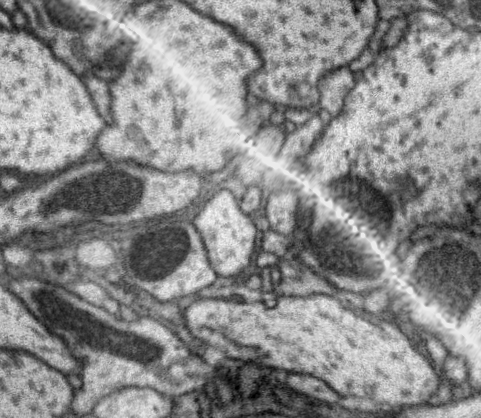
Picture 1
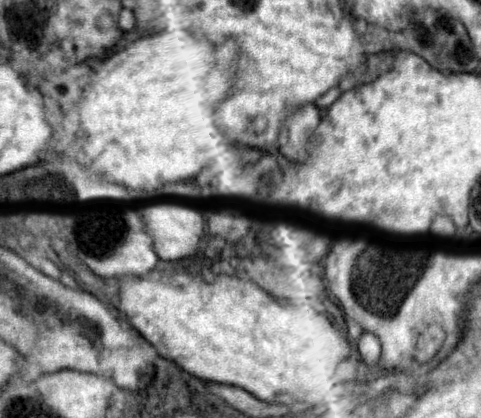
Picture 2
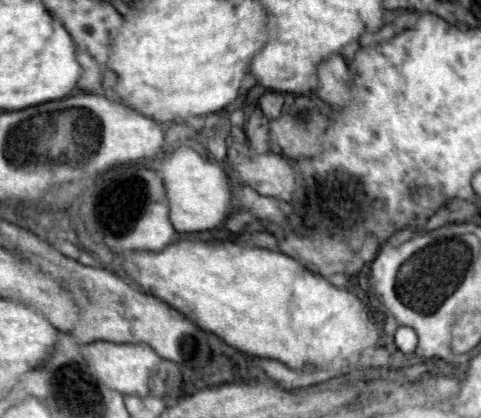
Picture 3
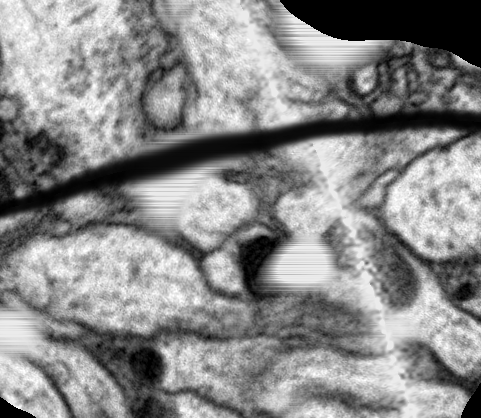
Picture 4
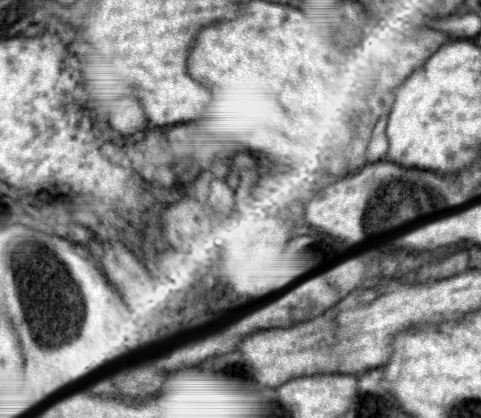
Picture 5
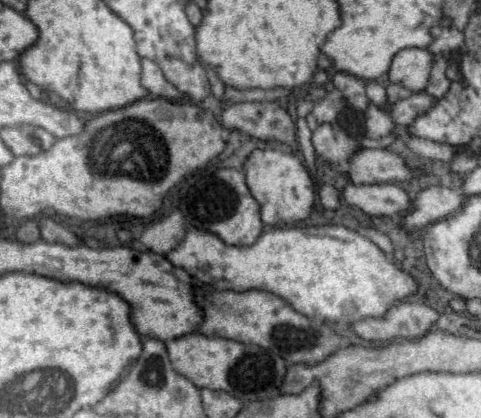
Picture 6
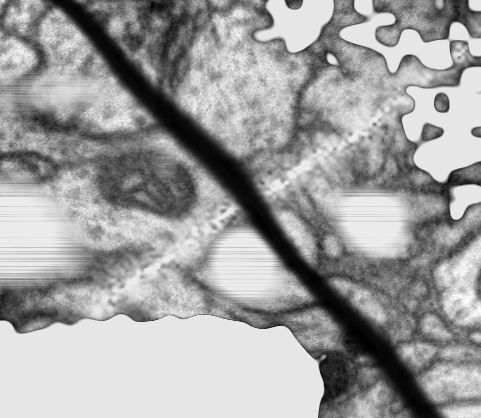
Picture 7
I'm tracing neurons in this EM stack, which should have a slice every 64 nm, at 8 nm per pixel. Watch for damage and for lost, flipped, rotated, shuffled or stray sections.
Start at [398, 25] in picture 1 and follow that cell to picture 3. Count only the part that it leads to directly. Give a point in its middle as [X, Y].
[404, 20]

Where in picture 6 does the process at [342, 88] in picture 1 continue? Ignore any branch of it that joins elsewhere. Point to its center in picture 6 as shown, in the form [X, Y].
[412, 69]

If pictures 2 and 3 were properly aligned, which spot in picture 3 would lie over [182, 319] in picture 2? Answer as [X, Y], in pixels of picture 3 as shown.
[211, 292]

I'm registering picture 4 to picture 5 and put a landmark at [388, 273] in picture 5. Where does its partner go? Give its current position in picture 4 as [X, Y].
[323, 330]

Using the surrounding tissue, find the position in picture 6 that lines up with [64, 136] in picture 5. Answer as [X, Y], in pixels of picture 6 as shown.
[475, 85]

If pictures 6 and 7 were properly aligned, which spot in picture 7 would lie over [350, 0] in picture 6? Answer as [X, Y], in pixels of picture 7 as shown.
[319, 52]

